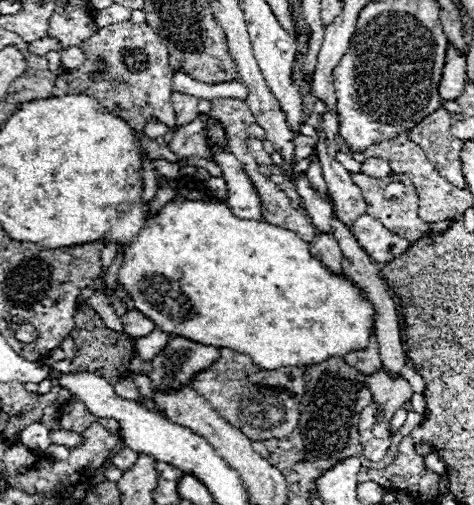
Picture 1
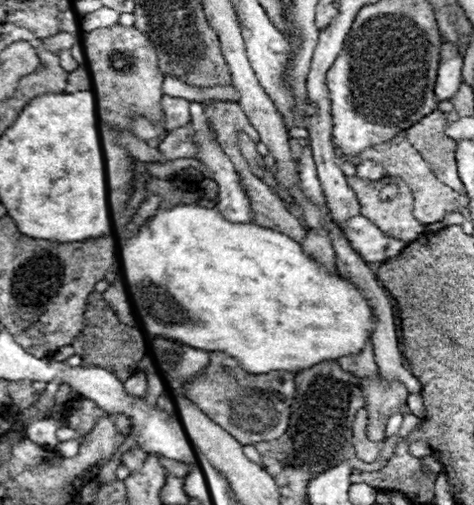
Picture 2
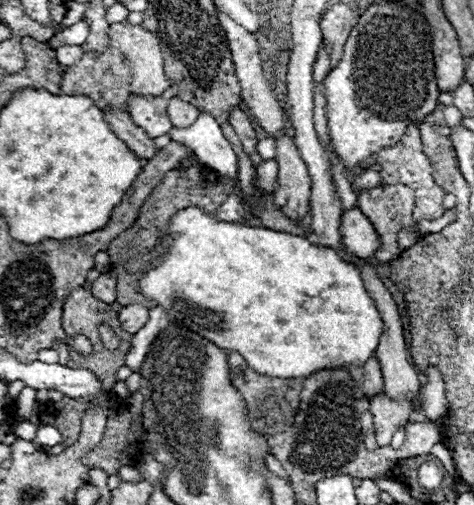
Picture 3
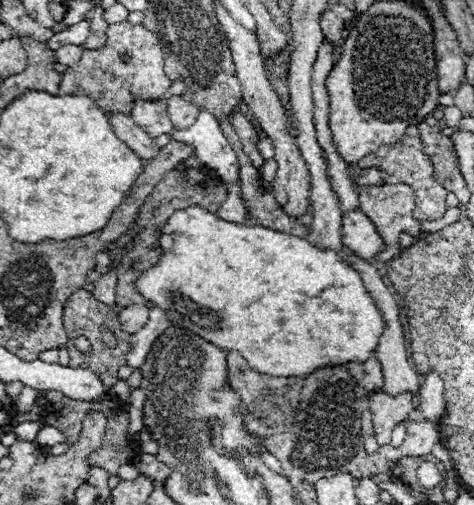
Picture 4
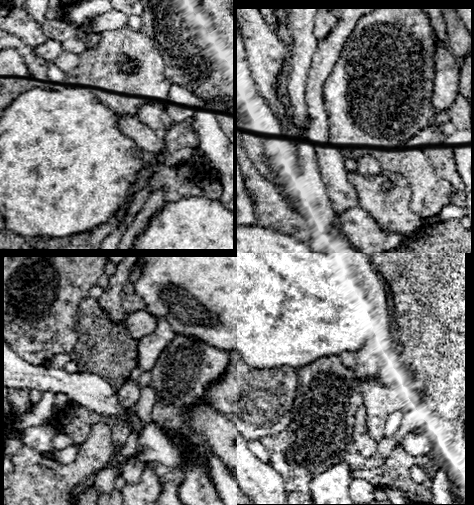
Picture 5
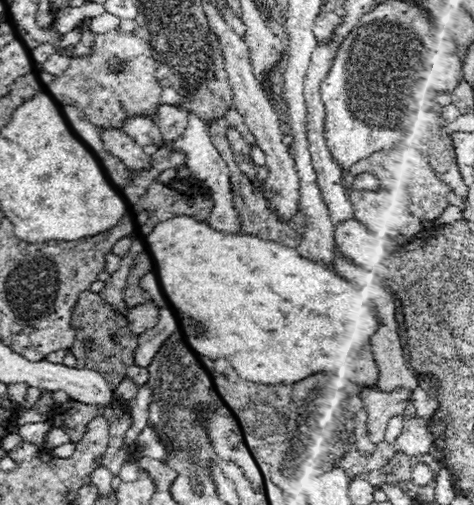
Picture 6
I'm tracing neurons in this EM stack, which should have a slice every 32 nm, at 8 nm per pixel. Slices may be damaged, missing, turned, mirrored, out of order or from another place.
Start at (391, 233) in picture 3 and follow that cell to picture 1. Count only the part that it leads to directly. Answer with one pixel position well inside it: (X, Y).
(402, 216)

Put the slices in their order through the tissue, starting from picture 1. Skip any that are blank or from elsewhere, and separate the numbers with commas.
1, 2, 5, 6, 4, 3

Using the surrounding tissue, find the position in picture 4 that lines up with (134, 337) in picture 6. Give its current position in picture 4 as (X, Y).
(127, 337)

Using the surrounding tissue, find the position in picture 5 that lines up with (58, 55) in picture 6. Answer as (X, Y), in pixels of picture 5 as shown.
(68, 51)

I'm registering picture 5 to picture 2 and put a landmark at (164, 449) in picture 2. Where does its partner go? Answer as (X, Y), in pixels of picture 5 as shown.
(161, 457)

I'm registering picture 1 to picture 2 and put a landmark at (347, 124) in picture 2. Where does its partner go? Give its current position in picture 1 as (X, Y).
(352, 122)

